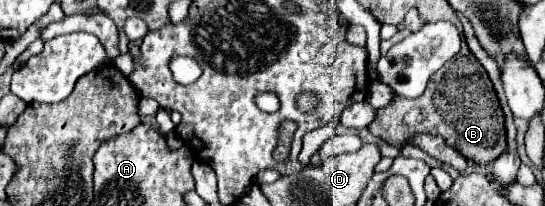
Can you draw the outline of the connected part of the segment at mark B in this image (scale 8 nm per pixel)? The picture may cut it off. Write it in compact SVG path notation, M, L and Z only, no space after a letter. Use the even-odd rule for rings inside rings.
M465 40L461 46L461 52L455 56L453 62L463 62L463 84L441 84L447 68L437 70L431 76L431 80L437 86L427 86L427 90L415 100L395 96L395 102L391 106L377 110L377 118L369 126L369 132L377 138L383 138L391 146L407 144L409 138L417 132L439 134L447 140L449 146L453 146L465 158L471 158L481 166L493 162L499 154L503 154L503 150L507 148L503 110L501 110L495 90L487 78L487 72L483 70L483 66L479 66L475 56L467 48ZM459 88L461 88L461 96L459 96Z

